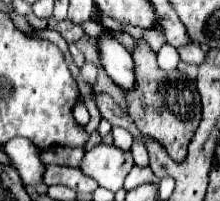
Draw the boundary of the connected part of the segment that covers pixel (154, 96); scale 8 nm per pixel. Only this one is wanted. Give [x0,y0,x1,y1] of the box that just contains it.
[126,39,200,161]

